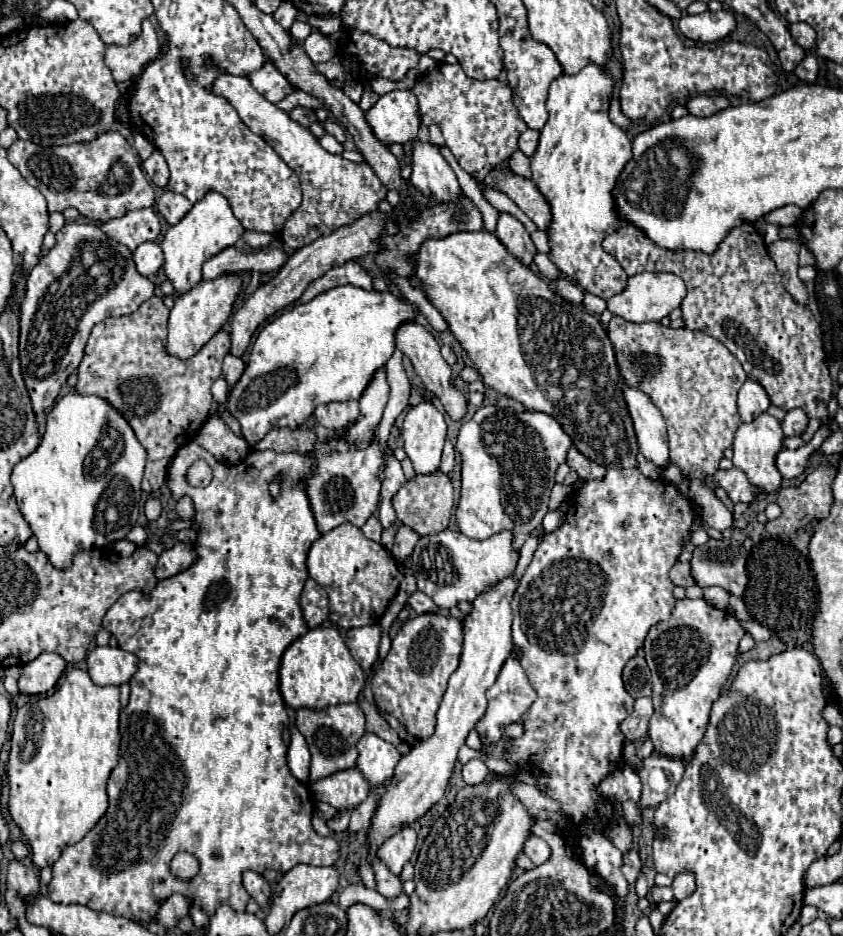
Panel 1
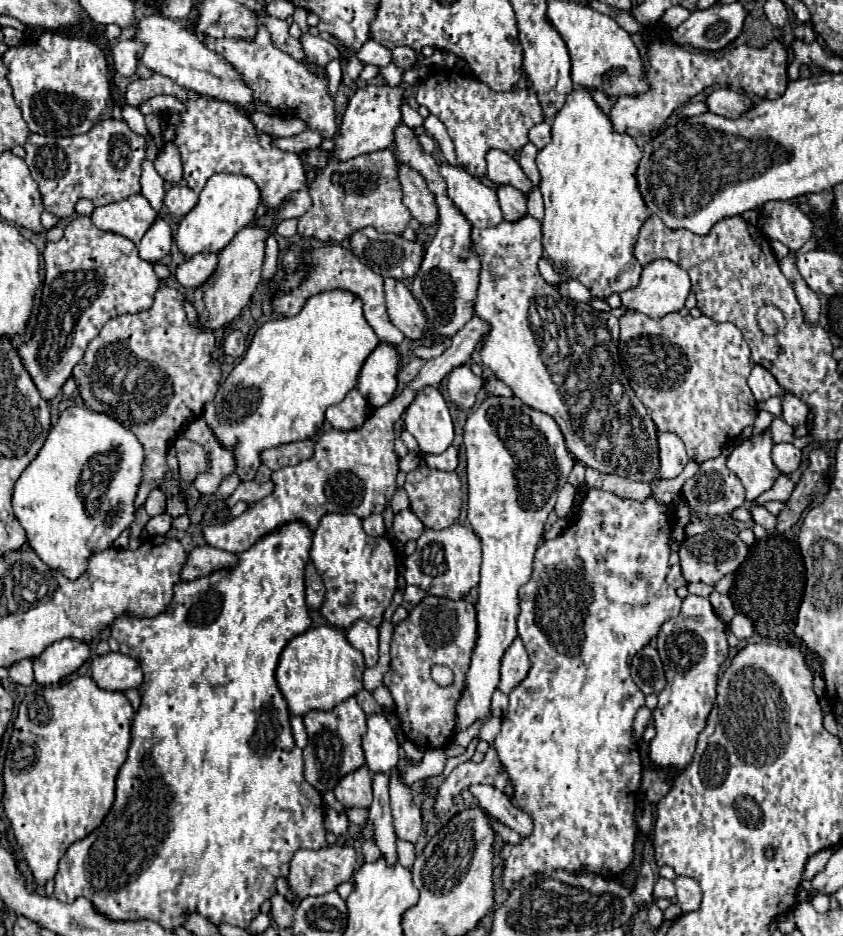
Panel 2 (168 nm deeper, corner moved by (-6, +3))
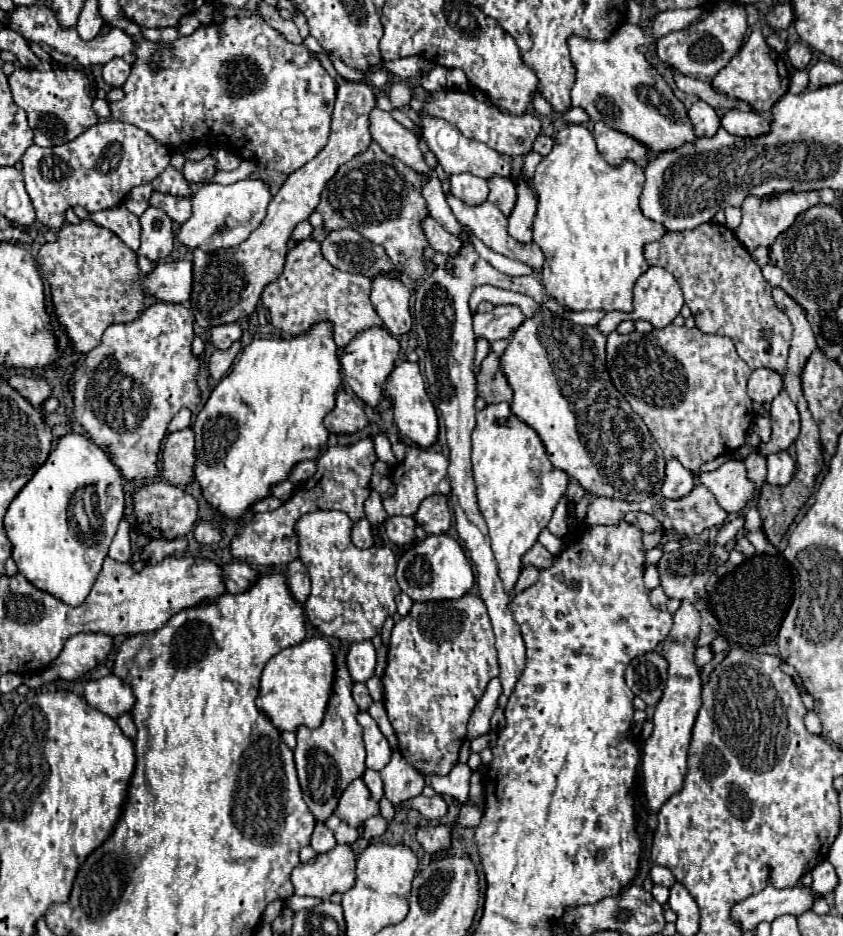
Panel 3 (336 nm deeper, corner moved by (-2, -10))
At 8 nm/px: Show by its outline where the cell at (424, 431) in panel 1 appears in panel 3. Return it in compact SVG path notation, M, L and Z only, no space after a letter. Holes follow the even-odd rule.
M409 361L399 363L393 369L393 373L389 375L383 389L391 397L391 405L393 405L393 413L395 413L395 425L399 427L399 431L405 437L409 437L413 443L417 443L419 447L423 447L423 449L431 447L437 441L437 435L439 435L439 421L437 421L435 407L433 407L429 395L425 393L425 385L423 385L423 377L419 373L419 365L409 363Z

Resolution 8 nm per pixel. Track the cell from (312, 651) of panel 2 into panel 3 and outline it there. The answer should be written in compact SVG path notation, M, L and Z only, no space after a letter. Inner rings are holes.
M323 637L307 639L299 645L279 651L263 669L257 707L273 721L279 731L297 731L297 727L319 727L327 713L333 693L337 661L331 645Z

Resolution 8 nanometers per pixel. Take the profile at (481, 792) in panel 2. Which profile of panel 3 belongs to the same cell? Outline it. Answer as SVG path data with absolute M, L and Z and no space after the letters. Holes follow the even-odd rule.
M457 763L447 775L427 775L425 783L435 789L439 795L449 795L457 799L461 805L469 803L469 777L471 769L469 765Z

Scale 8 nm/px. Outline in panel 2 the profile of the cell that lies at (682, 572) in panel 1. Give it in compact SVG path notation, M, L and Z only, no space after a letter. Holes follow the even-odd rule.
M679 564L671 566L671 570L669 570L669 574L667 574L667 584L669 584L671 588L687 586L687 582L685 582L685 580L683 580L683 576L681 576L681 568L679 568Z

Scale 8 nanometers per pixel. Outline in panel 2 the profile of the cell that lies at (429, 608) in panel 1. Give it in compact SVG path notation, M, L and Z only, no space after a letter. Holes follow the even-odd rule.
M407 586L405 592L403 592L403 598L405 598L407 602L411 602L411 604L419 604L425 594L427 594L427 592L423 592L419 586Z

